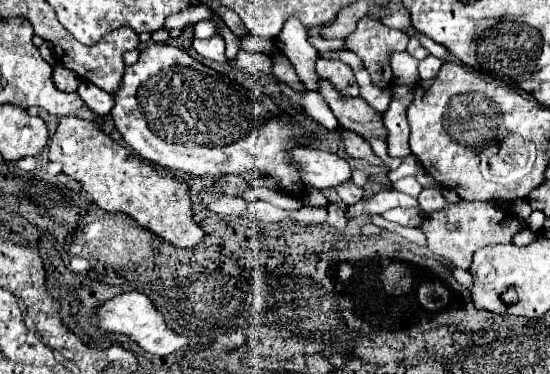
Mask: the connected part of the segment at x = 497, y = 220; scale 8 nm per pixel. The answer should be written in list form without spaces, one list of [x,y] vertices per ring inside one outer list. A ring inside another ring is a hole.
[[[461,201],[459,205],[447,205],[445,211],[427,215],[421,229],[427,237],[427,247],[433,255],[449,259],[455,267],[469,271],[471,257],[477,249],[487,247],[487,245],[511,243],[513,235],[517,231],[525,229],[525,223],[515,213],[511,213],[507,207],[489,205],[485,201]],[[447,223],[455,223],[455,225],[459,225],[459,229],[451,231],[451,229],[447,229]]]

